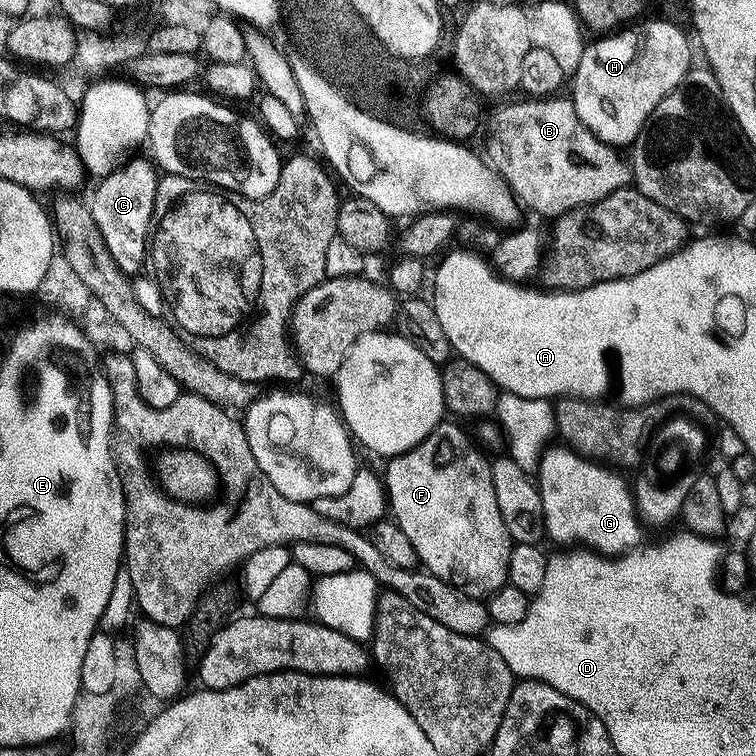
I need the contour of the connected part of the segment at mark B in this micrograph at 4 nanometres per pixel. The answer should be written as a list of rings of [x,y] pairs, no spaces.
[[[528,98],[525,99],[525,104],[506,105],[505,108],[502,109],[492,120],[492,133],[488,136],[488,154],[486,153],[487,159],[490,161],[492,168],[504,177],[504,181],[511,188],[513,196],[515,196],[519,203],[532,214],[536,214],[536,172],[540,172],[540,178],[544,178],[542,172],[552,172],[552,180],[548,180],[546,184],[552,184],[552,200],[554,200],[554,208],[556,208],[556,210],[554,210],[554,218],[561,218],[568,212],[575,212],[577,208],[586,208],[590,204],[602,202],[606,198],[622,193],[621,191],[627,186],[627,184],[631,185],[633,183],[632,169],[629,161],[625,159],[625,157],[623,160],[623,158],[620,157],[623,155],[621,155],[617,149],[612,148],[606,142],[599,140],[599,138],[585,126],[582,122],[582,118],[578,118],[576,108],[572,105],[571,99],[560,99],[561,98]]]

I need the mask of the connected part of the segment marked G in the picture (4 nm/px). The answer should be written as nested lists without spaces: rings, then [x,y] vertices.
[[[567,446],[561,448],[549,447],[541,455],[538,467],[538,487],[544,515],[542,524],[548,527],[548,536],[556,544],[561,544],[564,550],[574,546],[583,546],[585,549],[601,556],[609,558],[620,558],[629,550],[639,549],[645,543],[642,519],[637,511],[637,501],[634,495],[634,488],[631,483],[624,481],[616,472],[603,468],[595,459],[585,458]]]

